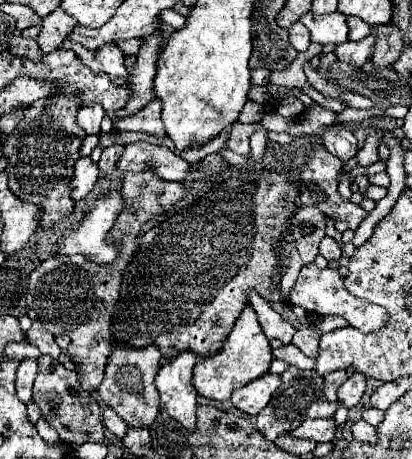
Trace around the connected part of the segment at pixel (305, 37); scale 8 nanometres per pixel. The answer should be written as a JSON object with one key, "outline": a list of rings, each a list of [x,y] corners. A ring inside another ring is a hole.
{"outline":[[[301,21],[293,23],[293,27],[289,29],[289,43],[291,43],[297,51],[305,51],[305,49],[309,47],[309,43],[311,43],[309,31],[307,31],[307,27],[305,27]]]}

